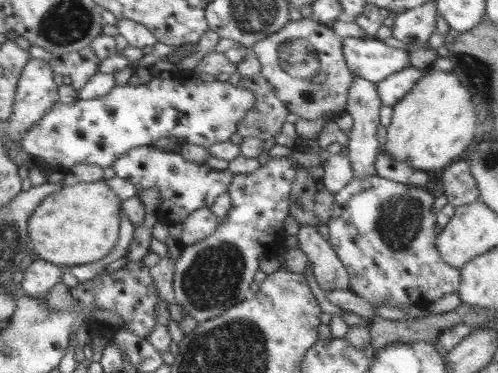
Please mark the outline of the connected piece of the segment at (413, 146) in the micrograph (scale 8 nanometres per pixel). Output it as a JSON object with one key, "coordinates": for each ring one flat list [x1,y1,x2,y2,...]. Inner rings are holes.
{"coordinates":[[428,68,404,94,404,97,392,106,391,120,386,128,386,143,381,149,385,149,393,160,404,162,412,169,434,175,453,160,463,157,478,138,477,134,476,114,474,106,470,103,470,92,453,71]]}

